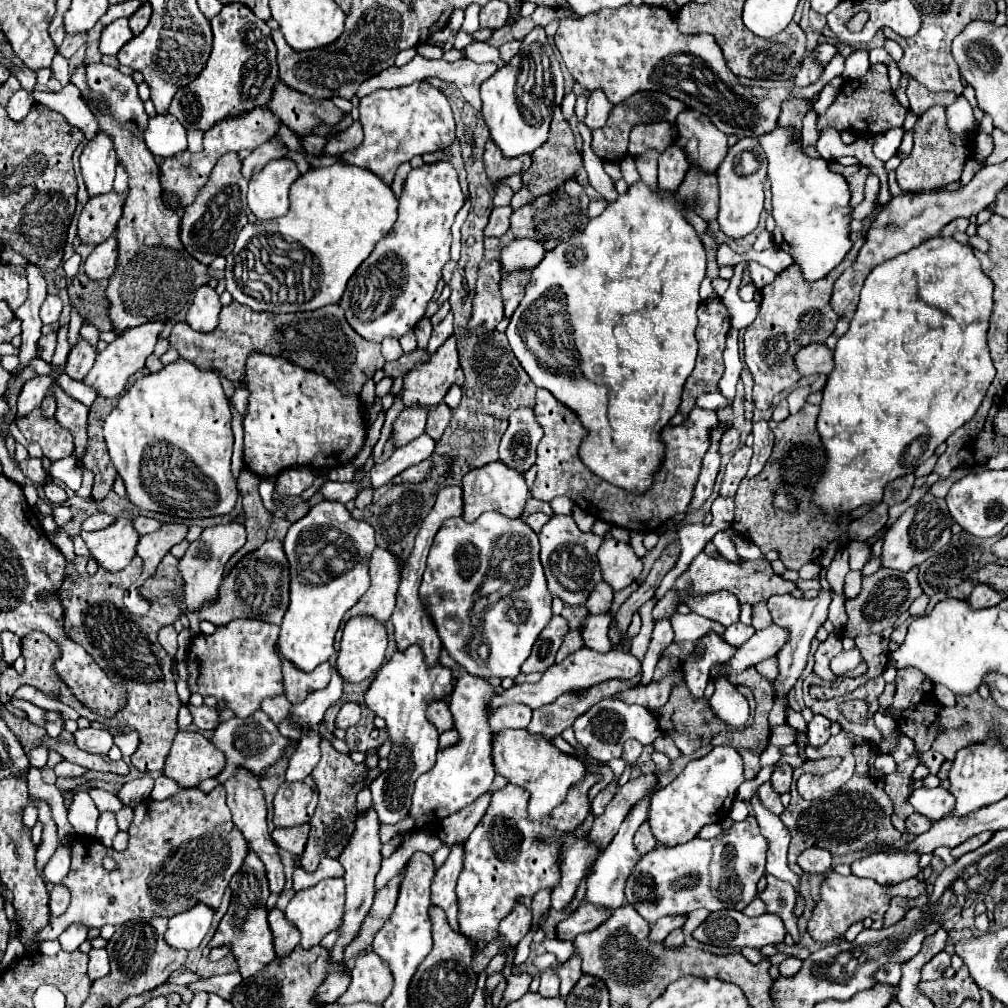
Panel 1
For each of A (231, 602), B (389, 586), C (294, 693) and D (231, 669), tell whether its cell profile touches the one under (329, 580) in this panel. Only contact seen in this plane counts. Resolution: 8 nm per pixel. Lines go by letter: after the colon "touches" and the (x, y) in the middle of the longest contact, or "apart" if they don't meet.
A: touches (289, 581)
B: touches (359, 598)
C: touches (302, 669)
D: touches (277, 642)

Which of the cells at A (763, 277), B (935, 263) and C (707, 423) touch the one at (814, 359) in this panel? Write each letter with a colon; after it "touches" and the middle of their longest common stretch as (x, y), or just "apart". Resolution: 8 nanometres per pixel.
A: apart
B: touches (834, 363)
C: apart

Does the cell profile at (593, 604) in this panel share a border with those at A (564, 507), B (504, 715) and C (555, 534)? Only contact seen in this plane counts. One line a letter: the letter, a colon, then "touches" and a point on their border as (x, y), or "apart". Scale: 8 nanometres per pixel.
A: apart
B: apart
C: touches (590, 592)

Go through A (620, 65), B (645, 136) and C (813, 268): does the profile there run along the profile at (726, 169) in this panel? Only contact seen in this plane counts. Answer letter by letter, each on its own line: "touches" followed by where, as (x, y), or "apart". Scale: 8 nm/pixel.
A: touches (748, 136)
B: apart
C: touches (764, 154)

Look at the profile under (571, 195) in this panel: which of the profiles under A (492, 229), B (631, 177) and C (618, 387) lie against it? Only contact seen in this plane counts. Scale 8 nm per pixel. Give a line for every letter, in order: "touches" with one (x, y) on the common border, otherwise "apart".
A: touches (509, 218)
B: apart
C: touches (570, 237)

